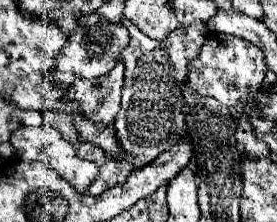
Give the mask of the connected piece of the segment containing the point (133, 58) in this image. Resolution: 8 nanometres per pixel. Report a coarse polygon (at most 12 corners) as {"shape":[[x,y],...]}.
{"shape":[[128,19],[114,129],[126,157],[80,151],[100,173],[86,195],[118,185],[186,133],[182,85],[207,33],[166,39]]}

